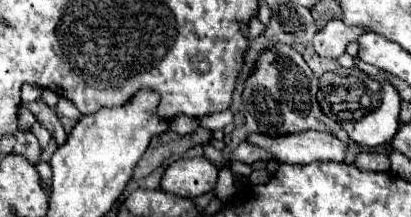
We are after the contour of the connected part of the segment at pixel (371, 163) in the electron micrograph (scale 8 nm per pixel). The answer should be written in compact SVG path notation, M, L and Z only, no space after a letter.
M360 152L354 160L354 164L360 168L360 170L390 170L390 158L388 154L380 154L380 152Z

